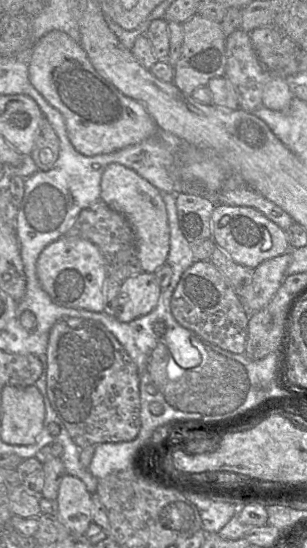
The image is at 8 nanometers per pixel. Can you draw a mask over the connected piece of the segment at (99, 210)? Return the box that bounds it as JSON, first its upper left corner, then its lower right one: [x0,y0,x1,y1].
[65,200,143,282]

